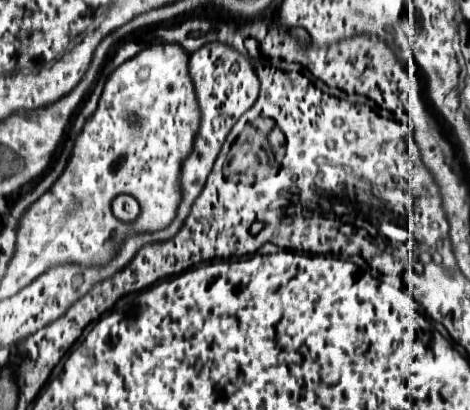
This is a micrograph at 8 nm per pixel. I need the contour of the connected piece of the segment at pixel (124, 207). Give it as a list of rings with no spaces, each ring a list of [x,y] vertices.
[[[118,195],[118,197],[114,199],[112,209],[114,209],[114,215],[116,215],[120,221],[124,221],[124,223],[126,223],[126,221],[134,221],[136,215],[140,213],[138,201],[136,201],[134,197],[130,197],[130,195]]]

